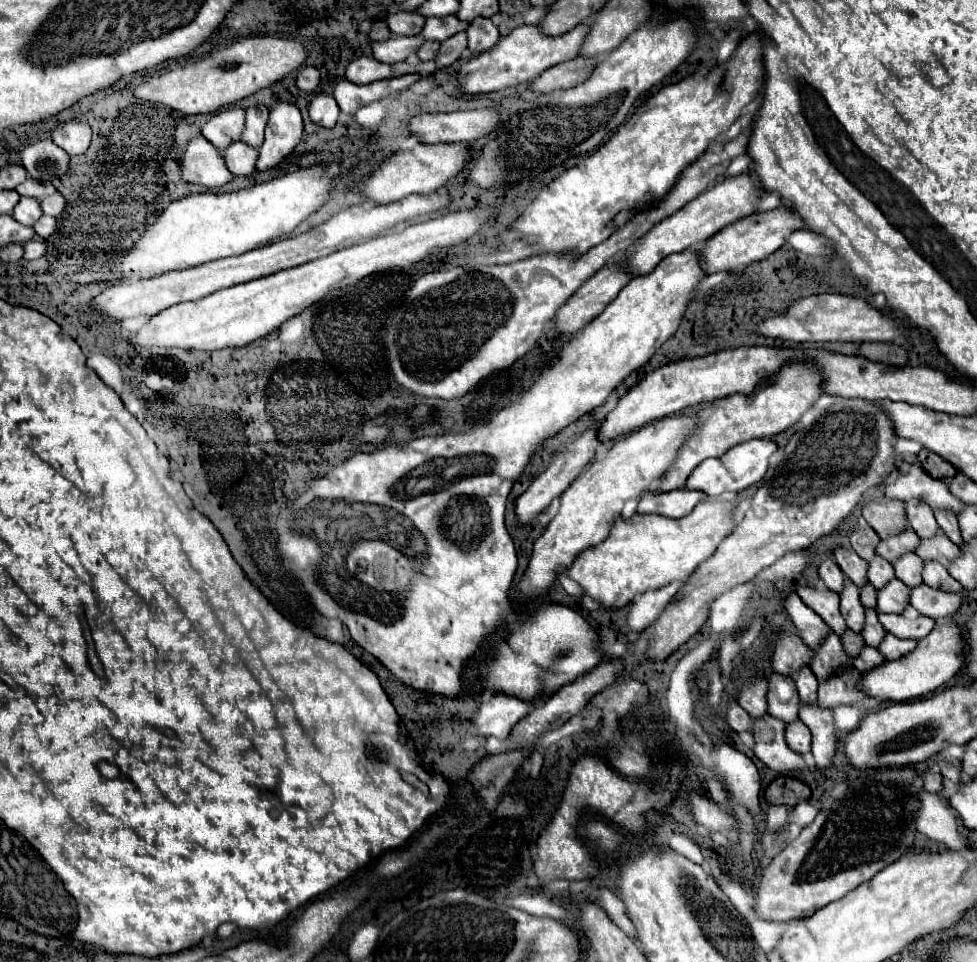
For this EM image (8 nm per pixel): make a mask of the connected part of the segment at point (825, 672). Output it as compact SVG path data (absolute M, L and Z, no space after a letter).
M829 634L825 638L825 642L815 650L813 662L811 662L811 670L819 680L827 680L831 674L839 674L845 668L853 668L851 660L847 660L849 656L843 650L841 638L837 634Z

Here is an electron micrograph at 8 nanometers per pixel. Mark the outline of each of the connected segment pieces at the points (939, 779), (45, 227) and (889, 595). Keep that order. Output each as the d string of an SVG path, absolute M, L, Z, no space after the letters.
M923 774L923 780L925 780L925 790L927 792L943 792L943 776L941 774Z
M41 216L33 230L35 230L35 234L37 234L37 236L41 236L41 238L49 238L49 236L55 232L55 218Z
M891 580L881 592L877 592L877 612L903 614L909 604L909 588L901 580Z

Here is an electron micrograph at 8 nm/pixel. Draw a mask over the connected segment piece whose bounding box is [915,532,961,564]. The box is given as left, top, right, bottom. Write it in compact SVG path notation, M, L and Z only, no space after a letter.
M937 534L937 538L931 538L929 542L921 542L921 546L915 552L919 558L923 560L935 560L941 564L949 564L955 558L961 556L961 550L949 542L949 538L945 538L945 534Z

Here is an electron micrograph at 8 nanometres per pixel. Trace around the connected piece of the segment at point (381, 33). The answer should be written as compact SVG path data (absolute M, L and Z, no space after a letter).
M377 20L377 22L373 22L369 36L371 36L371 40L387 40L387 38L391 38L393 34L391 34L389 26L381 26L381 20Z

